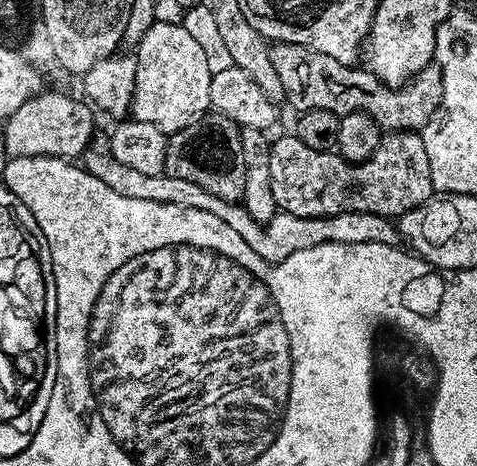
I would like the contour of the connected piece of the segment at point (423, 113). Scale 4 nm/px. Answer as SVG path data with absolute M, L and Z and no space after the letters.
M281 42L270 47L273 67L284 88L285 102L295 112L325 108L337 115L368 113L383 132L392 130L422 131L438 106L443 104L443 77L438 66L427 66L405 86L390 86L358 65L346 66L333 56L325 56L305 46Z

